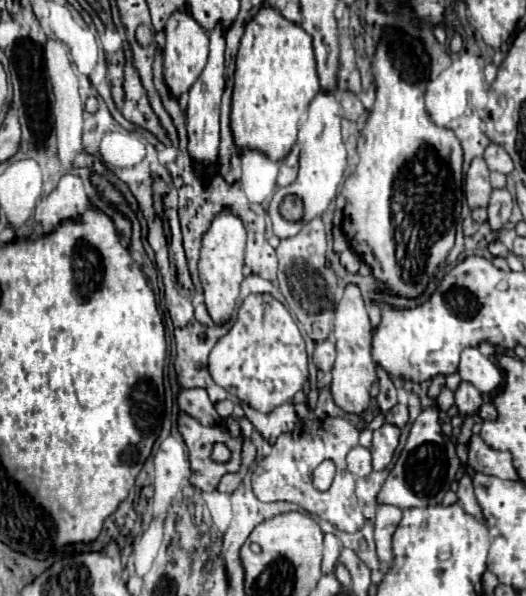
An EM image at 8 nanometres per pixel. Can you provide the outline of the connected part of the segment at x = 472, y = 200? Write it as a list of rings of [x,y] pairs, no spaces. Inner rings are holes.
[[[474,158],[466,172],[466,186],[464,186],[464,194],[466,194],[470,210],[488,206],[490,194],[492,194],[488,174],[490,174],[490,170],[488,170],[484,158]]]

